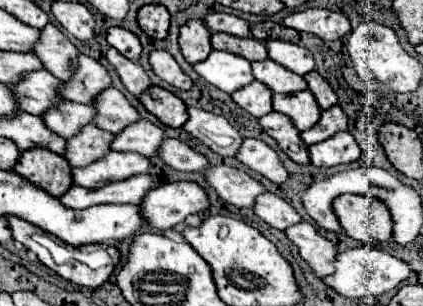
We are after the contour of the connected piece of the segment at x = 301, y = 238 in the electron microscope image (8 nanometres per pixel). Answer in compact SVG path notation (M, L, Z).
M302 221L298 225L288 227L284 233L300 249L302 259L308 261L308 265L318 277L328 277L334 273L334 259L340 251L336 243L322 237L312 223Z

